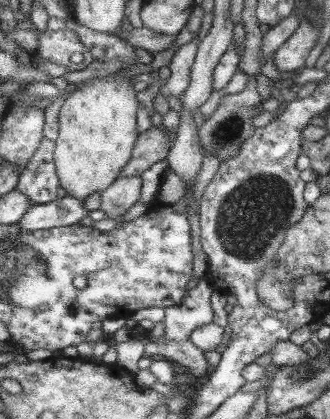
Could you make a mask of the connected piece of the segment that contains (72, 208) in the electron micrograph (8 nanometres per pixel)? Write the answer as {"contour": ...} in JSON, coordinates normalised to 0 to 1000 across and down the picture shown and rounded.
{"contour":[[[194,468],[148,487],[106,487],[61,527],[70,551],[112,551],[239,532],[270,504],[248,499],[248,480]]]}

